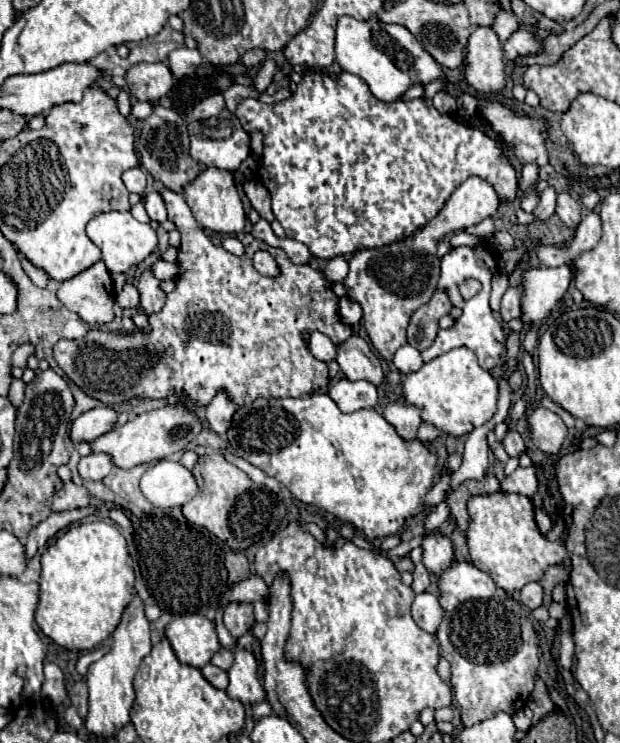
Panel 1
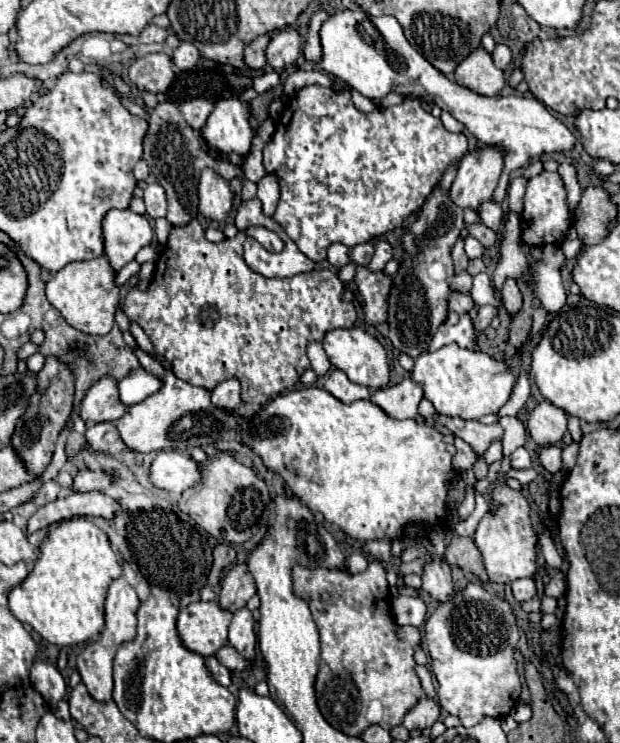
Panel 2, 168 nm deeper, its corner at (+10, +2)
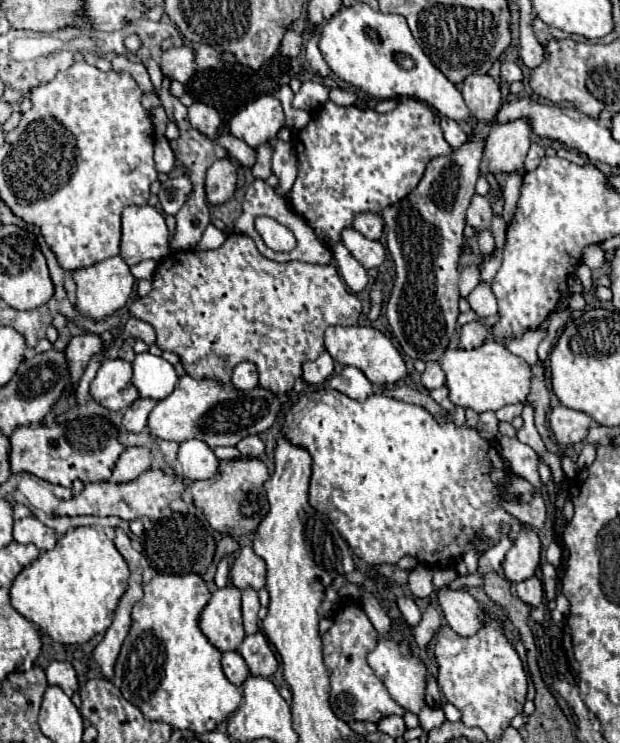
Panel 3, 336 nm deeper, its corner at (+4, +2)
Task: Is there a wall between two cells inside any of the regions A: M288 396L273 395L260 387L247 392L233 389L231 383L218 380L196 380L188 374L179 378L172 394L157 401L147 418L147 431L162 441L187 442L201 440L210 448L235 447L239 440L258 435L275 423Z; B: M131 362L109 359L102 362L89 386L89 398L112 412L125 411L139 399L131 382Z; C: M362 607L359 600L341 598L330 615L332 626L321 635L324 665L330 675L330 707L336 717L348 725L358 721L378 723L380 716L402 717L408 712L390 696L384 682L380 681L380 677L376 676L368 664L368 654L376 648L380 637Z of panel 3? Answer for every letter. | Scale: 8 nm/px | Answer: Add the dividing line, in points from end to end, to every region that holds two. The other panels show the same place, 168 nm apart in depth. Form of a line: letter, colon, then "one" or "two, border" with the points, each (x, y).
A: one
B: one
C: one

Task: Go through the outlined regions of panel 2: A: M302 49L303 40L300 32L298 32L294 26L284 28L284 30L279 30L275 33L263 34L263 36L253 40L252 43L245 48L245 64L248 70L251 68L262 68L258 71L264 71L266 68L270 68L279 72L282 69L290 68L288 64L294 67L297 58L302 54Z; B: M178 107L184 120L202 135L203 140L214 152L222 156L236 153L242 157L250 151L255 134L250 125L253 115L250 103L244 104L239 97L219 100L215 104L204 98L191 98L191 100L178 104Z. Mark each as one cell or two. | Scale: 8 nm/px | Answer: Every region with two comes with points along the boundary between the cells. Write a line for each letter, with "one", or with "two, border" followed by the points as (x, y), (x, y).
A: two, border (270, 34), (270, 41), (265, 50), (268, 67)
B: two, border (214, 104), (212, 111), (198, 132)

